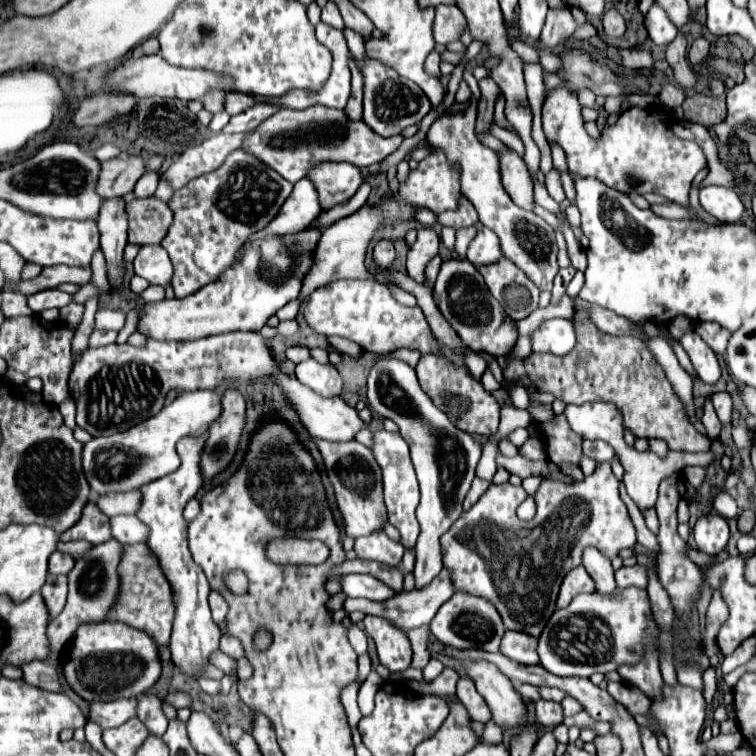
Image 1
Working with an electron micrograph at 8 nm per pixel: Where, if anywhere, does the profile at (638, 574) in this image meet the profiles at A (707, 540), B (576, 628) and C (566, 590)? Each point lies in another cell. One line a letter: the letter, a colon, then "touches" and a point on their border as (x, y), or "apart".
A: apart
B: touches (632, 586)
C: apart

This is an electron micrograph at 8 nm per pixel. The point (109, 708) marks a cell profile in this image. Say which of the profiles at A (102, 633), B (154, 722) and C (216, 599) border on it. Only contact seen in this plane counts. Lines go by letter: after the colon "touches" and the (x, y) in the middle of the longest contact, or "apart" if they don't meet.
A: touches (113, 699)
B: touches (138, 706)
C: apart

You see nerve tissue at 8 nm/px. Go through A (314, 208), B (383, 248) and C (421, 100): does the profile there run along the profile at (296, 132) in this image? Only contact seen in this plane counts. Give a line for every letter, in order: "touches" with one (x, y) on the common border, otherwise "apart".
A: touches (299, 179)
B: apart
C: touches (376, 132)

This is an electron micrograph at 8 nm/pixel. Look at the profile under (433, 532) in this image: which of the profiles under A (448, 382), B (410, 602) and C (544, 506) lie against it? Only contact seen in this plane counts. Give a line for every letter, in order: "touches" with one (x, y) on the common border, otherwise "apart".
A: touches (438, 406)
B: touches (431, 580)
C: touches (441, 537)

